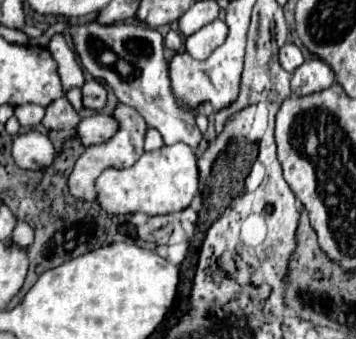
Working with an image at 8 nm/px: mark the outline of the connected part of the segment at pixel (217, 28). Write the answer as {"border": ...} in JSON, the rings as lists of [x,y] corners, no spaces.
{"border":[[[216,19],[208,25],[204,25],[200,31],[192,33],[186,39],[186,51],[194,57],[194,59],[206,59],[216,47],[220,47],[226,41],[228,35],[228,27],[224,21]]]}

